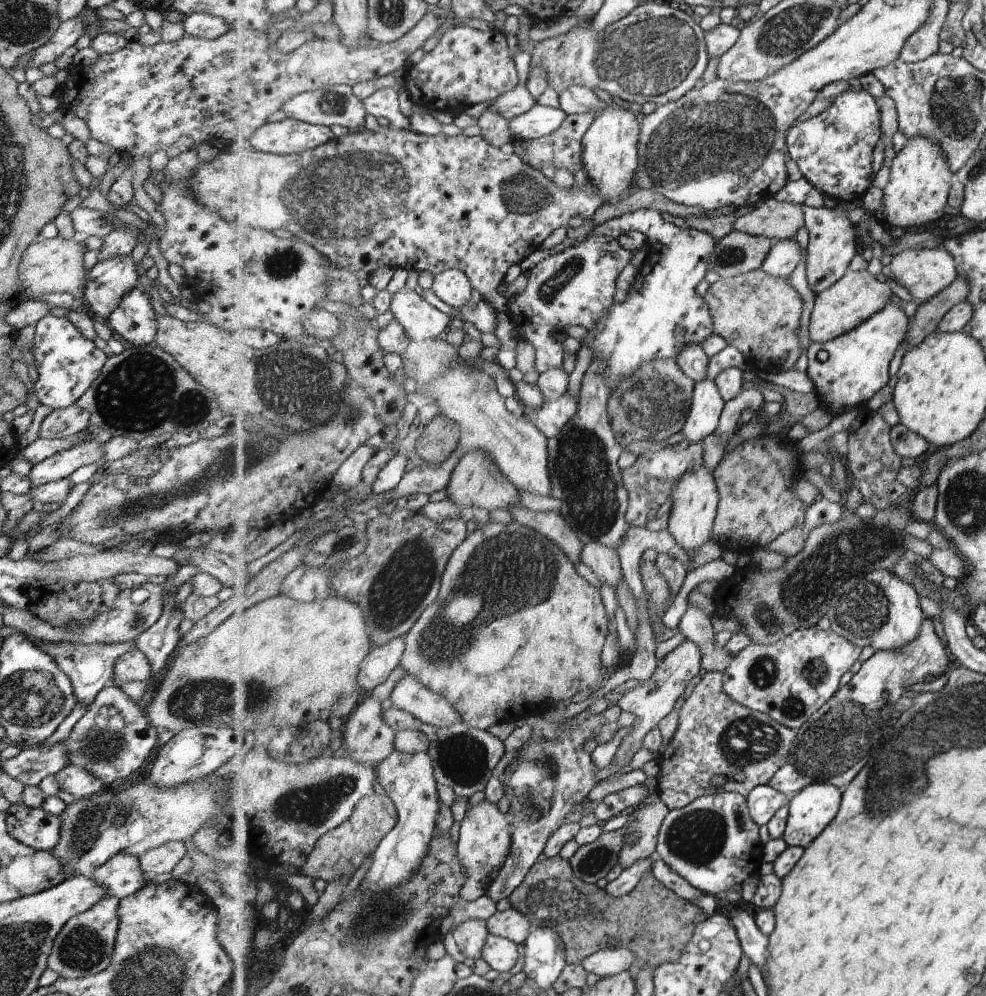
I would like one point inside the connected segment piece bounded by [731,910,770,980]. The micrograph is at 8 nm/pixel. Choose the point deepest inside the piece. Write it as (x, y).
(755, 944)

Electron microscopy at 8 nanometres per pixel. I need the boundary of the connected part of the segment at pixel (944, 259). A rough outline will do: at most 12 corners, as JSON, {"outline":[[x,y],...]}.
{"outline":[[944,246],[893,256],[891,278],[916,302],[961,276]]}

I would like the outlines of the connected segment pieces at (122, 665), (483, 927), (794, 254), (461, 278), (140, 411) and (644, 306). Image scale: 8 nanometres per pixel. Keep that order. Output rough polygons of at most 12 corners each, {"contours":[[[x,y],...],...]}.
{"contours":[[[136,648],[117,658],[111,682],[145,682],[152,674]],[[473,919],[451,931],[463,956],[482,958],[488,921]],[[795,238],[776,240],[761,269],[788,280],[806,251]],[[459,268],[434,275],[431,289],[458,308],[473,294],[470,278]],[[155,344],[125,345],[74,402],[104,437],[224,425]],[[641,207],[585,237],[647,236],[641,286],[581,344],[611,393],[714,333],[695,290],[719,240]]]}

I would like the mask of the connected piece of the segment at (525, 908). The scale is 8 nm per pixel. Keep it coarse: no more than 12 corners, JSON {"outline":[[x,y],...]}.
{"outline":[[543,856],[508,898],[572,942],[679,960],[707,917],[653,876],[625,897]]}

